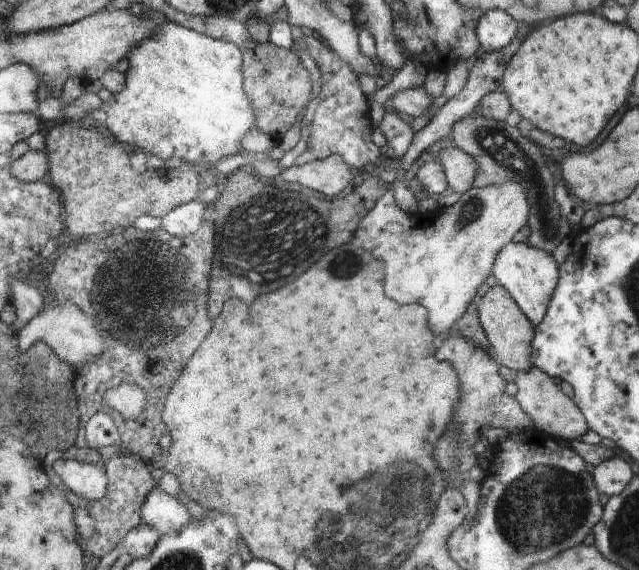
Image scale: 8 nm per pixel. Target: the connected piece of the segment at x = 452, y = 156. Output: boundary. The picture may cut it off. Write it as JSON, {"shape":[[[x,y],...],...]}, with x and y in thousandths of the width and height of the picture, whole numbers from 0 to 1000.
{"shape":[[[712,256],[695,258],[684,272],[701,307],[701,326],[706,326],[706,337],[725,340],[734,333],[748,300],[743,279]]]}

